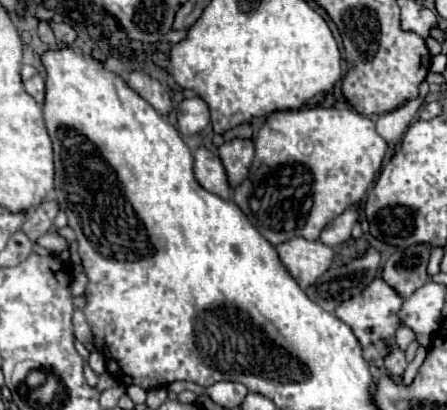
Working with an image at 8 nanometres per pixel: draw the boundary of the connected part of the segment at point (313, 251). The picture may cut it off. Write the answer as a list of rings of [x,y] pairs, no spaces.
[[[289,239],[287,243],[279,243],[275,251],[283,267],[301,289],[307,289],[311,283],[315,283],[315,279],[323,275],[333,261],[333,249],[321,241]]]

